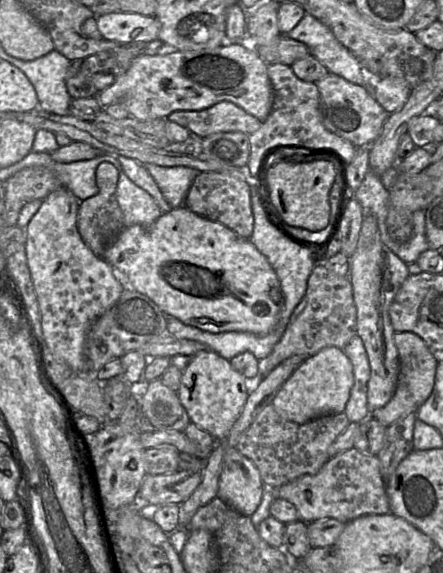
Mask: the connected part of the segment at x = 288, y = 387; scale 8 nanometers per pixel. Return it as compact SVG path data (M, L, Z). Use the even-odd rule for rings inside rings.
M325 347L307 357L281 386L271 404L286 420L303 424L323 415L344 411L354 383L353 366L343 349Z

